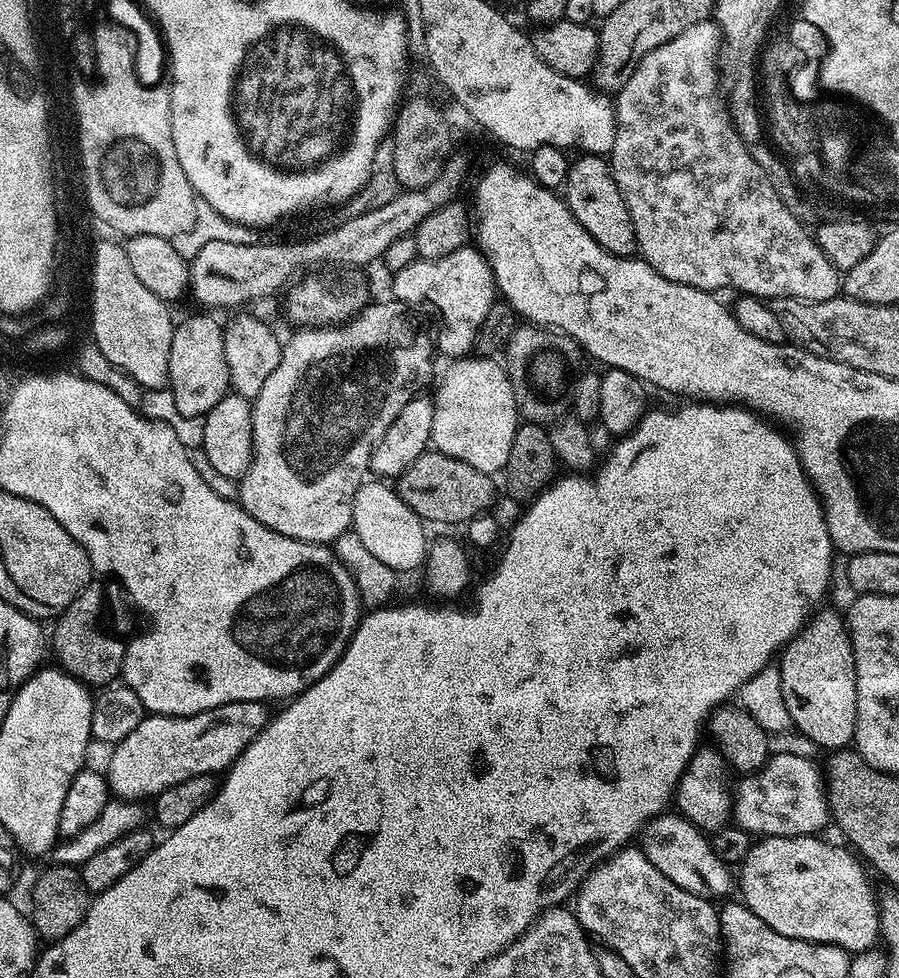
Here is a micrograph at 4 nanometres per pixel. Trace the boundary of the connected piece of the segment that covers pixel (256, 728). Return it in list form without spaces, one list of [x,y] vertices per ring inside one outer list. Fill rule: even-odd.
[[[243,700],[193,716],[145,715],[144,720],[138,722],[138,730],[111,749],[112,757],[106,767],[111,795],[121,800],[144,802],[147,796],[155,798],[162,790],[186,782],[186,778],[223,773],[268,725],[270,712],[264,708],[267,707],[261,701]]]

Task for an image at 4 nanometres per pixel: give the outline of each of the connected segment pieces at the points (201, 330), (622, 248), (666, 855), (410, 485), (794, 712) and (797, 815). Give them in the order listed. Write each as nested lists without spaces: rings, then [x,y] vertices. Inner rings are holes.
[[[211,315],[192,316],[175,325],[172,330],[172,341],[170,342],[170,362],[168,363],[167,387],[171,389],[174,404],[177,406],[178,414],[186,418],[195,416],[205,417],[222,398],[230,392],[230,366],[226,362],[226,346],[224,345],[224,328],[216,320],[211,320]]]
[[[591,154],[573,159],[568,166],[568,180],[562,189],[563,199],[574,218],[606,250],[615,256],[632,256],[637,251],[636,235],[630,218],[630,210],[612,177],[611,163],[605,157]]]
[[[668,815],[656,816],[645,825],[642,850],[648,861],[658,866],[658,870],[662,870],[662,874],[666,874],[674,886],[682,886],[682,890],[701,896],[704,900],[716,902],[719,896],[728,896],[732,890],[734,892],[733,869],[725,863],[723,855],[713,848],[713,841],[684,816]]]
[[[435,450],[423,452],[402,475],[395,477],[396,493],[414,510],[421,520],[432,524],[467,525],[468,521],[478,515],[487,513],[492,504],[492,495],[496,488],[492,485],[493,477],[482,470],[474,470],[466,462],[453,456],[447,456]],[[432,523],[432,524],[431,524]]]
[[[819,611],[800,635],[783,649],[778,667],[786,710],[790,712],[795,731],[816,744],[817,749],[844,750],[853,743],[856,735],[856,667],[845,617],[841,613],[839,616],[836,612],[824,611]]]
[[[778,753],[757,774],[748,774],[734,792],[734,820],[751,834],[814,836],[830,824],[830,807],[822,772],[806,757]]]

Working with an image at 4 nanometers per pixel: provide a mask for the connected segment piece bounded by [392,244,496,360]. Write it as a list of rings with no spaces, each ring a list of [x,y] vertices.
[[[464,245],[450,254],[435,258],[417,258],[410,266],[403,267],[392,278],[393,299],[410,308],[427,299],[438,310],[442,320],[436,333],[436,348],[449,359],[467,357],[475,347],[479,328],[496,301],[495,280],[492,268],[478,248]]]

